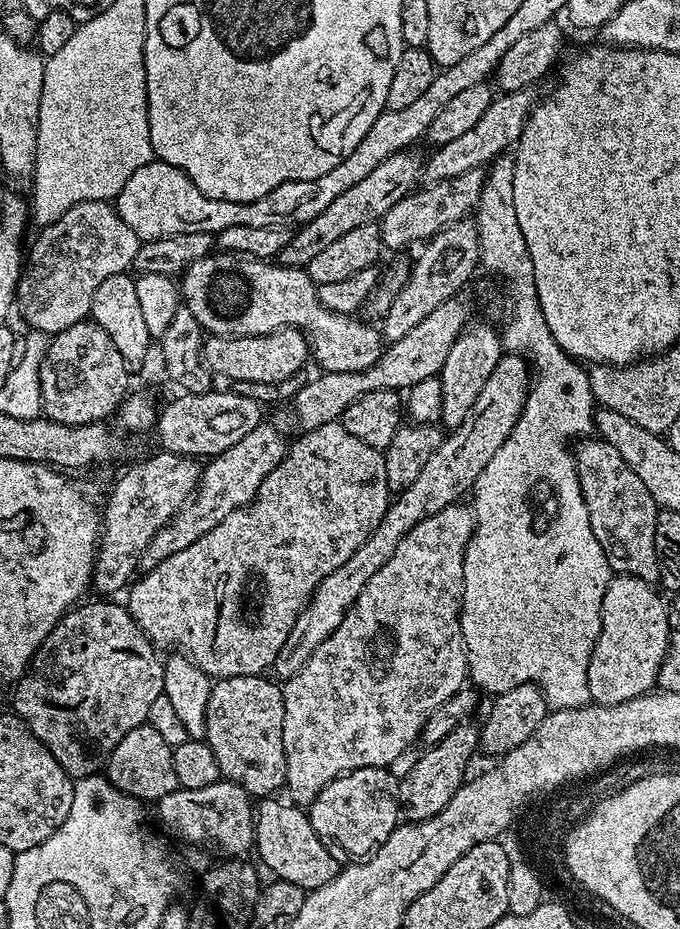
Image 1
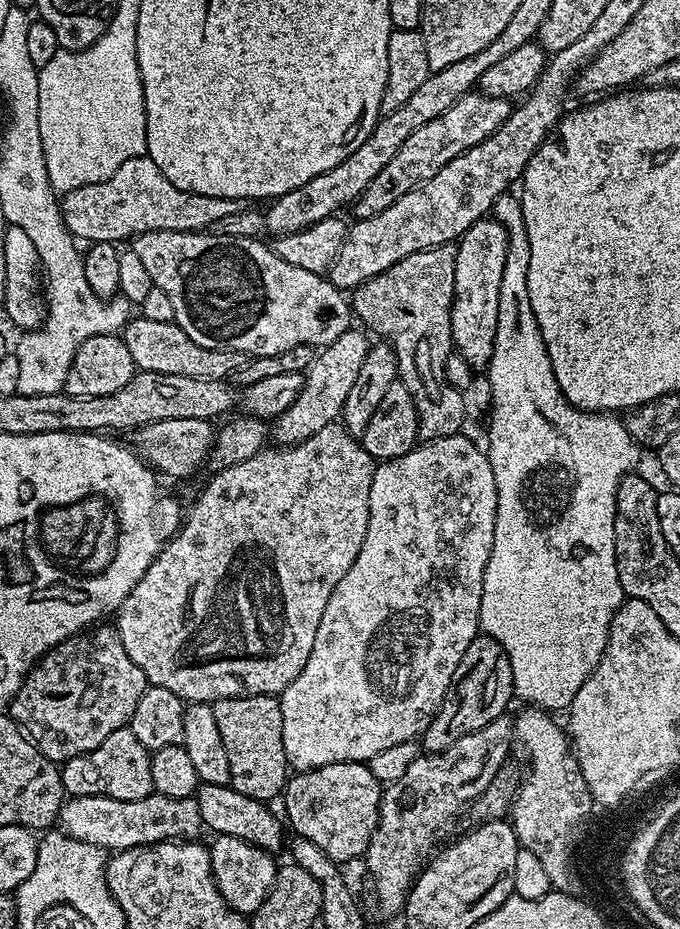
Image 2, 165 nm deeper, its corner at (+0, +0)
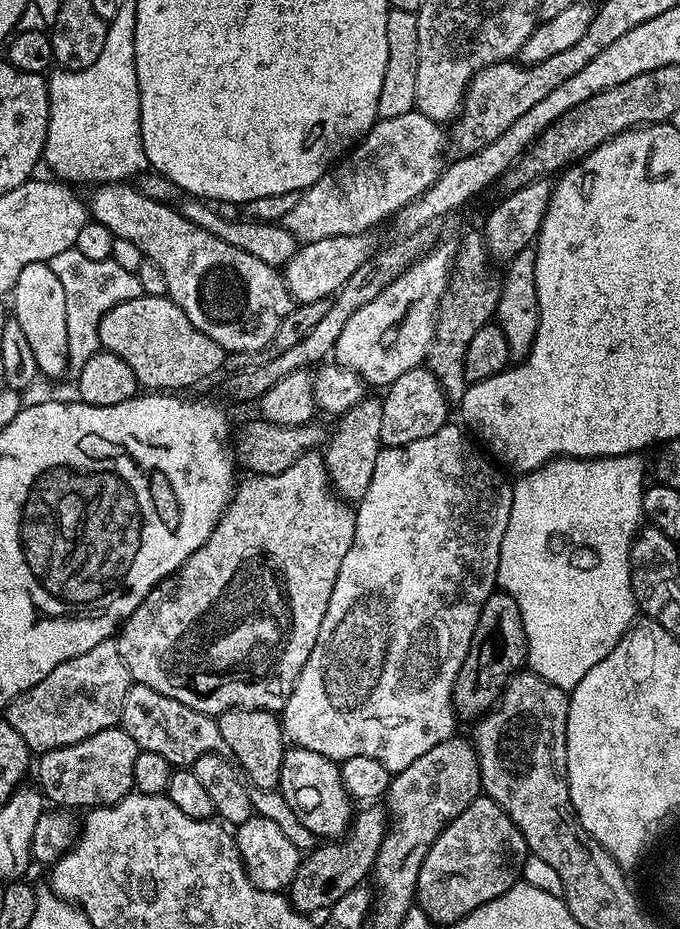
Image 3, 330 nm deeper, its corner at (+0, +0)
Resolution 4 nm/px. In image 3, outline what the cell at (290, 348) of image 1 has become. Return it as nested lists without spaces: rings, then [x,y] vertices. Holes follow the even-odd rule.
[[[142,295],[116,304],[100,319],[98,334],[101,349],[118,354],[118,358],[134,370],[137,385],[144,387],[145,384],[148,390],[188,390],[191,384],[214,375],[216,371],[219,373],[224,366],[224,348],[218,346],[214,338],[206,338],[206,334],[202,334],[202,330],[198,330],[198,326],[194,326],[194,322],[190,322],[190,318],[186,318],[186,314],[182,314],[179,306],[167,296]]]

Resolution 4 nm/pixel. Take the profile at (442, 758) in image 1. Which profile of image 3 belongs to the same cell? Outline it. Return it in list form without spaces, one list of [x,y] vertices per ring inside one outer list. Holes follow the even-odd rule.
[[[497,590],[490,598],[486,598],[486,606],[482,606],[472,645],[454,682],[452,705],[456,707],[457,717],[461,721],[472,722],[495,708],[504,687],[525,667],[527,659],[528,643],[522,622],[522,610],[518,610],[518,602],[514,602],[510,594]]]

